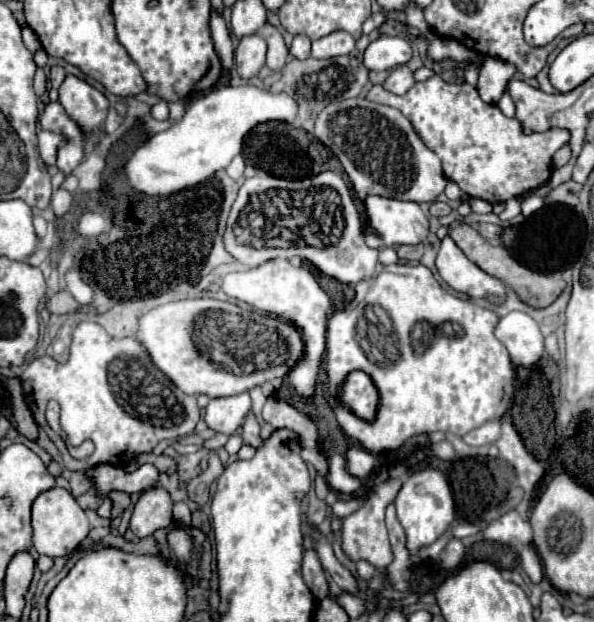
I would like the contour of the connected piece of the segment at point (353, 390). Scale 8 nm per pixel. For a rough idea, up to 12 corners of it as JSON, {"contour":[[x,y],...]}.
{"contour":[[350,372],[338,402],[372,420],[378,392],[366,372]]}

